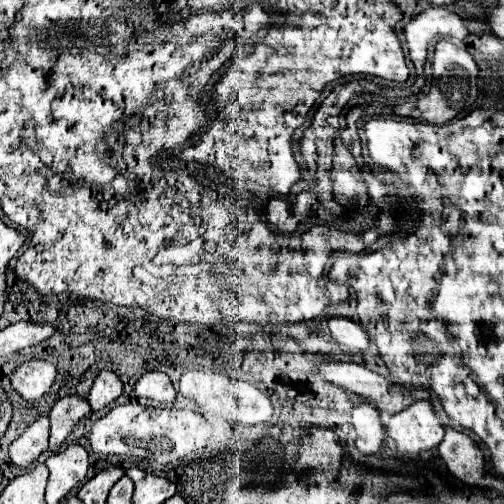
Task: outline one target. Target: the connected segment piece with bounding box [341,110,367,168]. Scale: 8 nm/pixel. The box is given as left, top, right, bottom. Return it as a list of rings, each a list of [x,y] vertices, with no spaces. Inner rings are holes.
[[[353,110],[353,114],[349,114],[349,124],[342,131],[341,138],[345,142],[345,146],[349,146],[352,156],[355,156],[357,164],[361,168],[367,165],[361,155],[361,140],[359,140],[359,128],[357,128],[357,120],[361,118],[361,110]]]

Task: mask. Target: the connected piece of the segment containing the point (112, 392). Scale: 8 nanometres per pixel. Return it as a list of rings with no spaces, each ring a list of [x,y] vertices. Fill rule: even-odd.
[[[105,370],[95,378],[87,400],[93,410],[103,410],[105,406],[113,404],[121,396],[121,392],[123,392],[123,382],[119,380],[119,376],[115,372]]]

